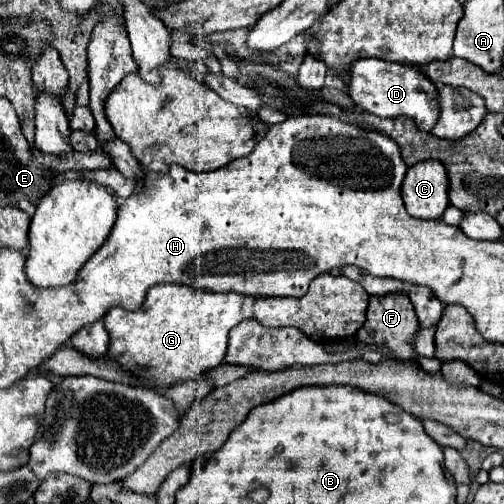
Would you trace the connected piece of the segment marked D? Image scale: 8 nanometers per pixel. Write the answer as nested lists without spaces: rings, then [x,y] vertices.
[[[376,57],[360,59],[352,63],[348,69],[346,91],[358,109],[378,117],[408,115],[416,119],[416,123],[420,125],[420,131],[430,131],[438,119],[436,85],[414,65],[402,65],[394,61],[376,59]]]

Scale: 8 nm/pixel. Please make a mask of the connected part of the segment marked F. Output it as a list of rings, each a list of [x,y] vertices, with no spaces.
[[[388,293],[382,297],[372,295],[368,313],[366,313],[366,323],[358,331],[358,339],[362,343],[388,345],[396,359],[408,361],[408,359],[414,359],[412,351],[408,351],[408,335],[412,335],[412,331],[416,331],[416,327],[418,327],[418,317],[416,317],[416,311],[414,311],[408,295],[404,295],[404,293]]]

